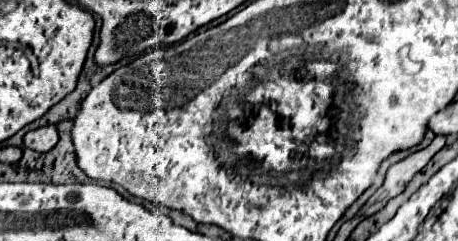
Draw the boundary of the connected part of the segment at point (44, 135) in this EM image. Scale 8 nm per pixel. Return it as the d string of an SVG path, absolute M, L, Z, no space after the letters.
M45 125L45 127L39 127L35 131L29 131L23 137L23 141L25 141L25 147L39 151L39 153L47 153L57 145L59 133L57 133L55 125Z

